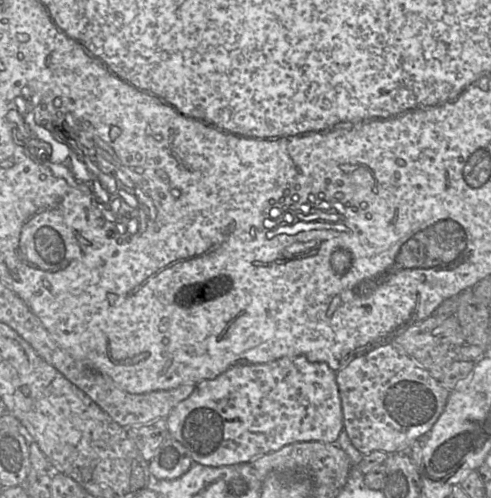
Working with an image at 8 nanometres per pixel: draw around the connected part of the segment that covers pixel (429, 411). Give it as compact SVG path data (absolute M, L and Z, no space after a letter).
M393 343L379 345L355 357L336 373L344 431L362 454L407 450L412 441L428 435L443 412L450 390Z

